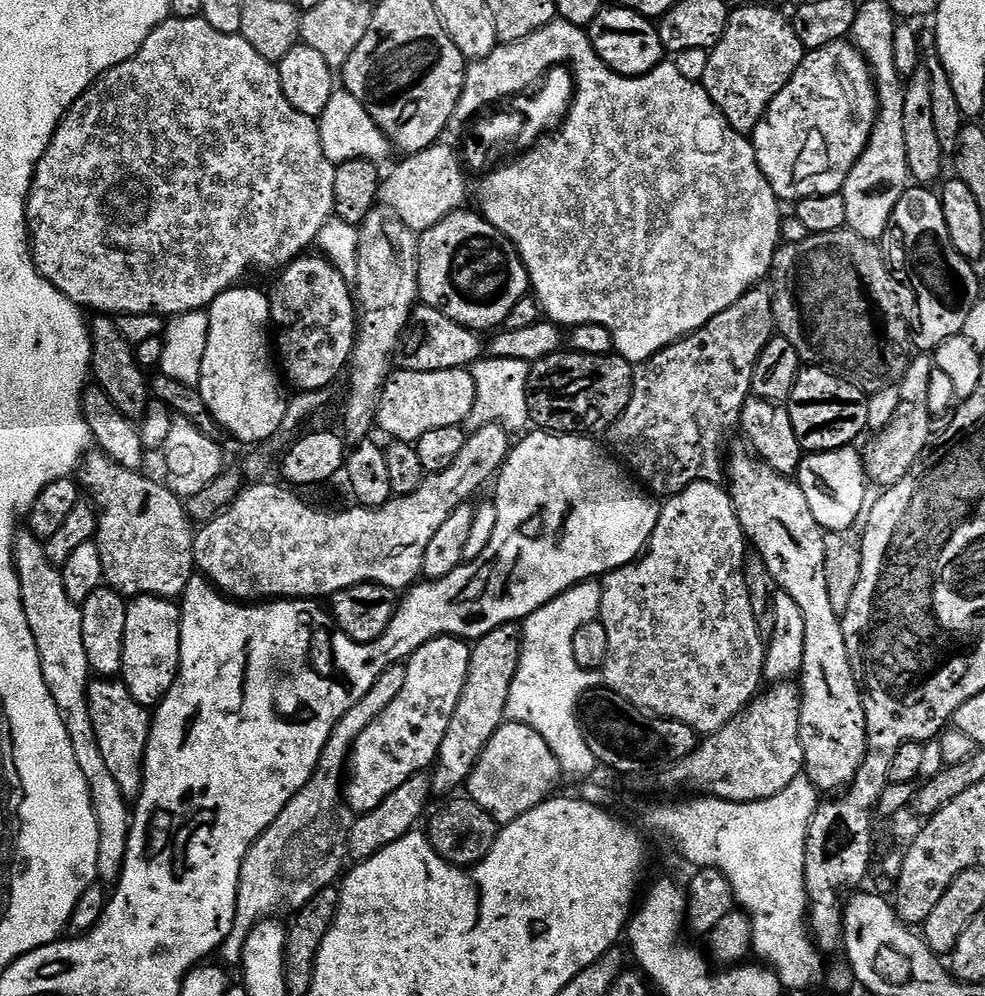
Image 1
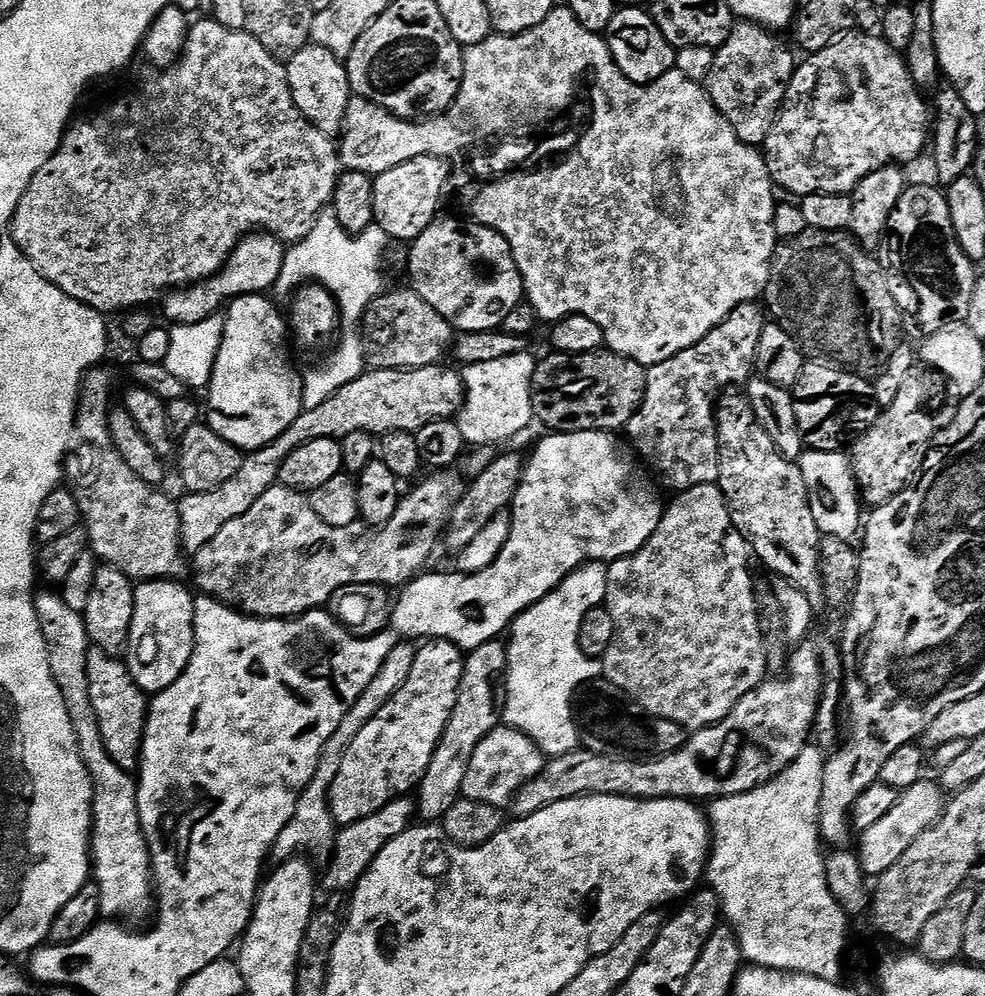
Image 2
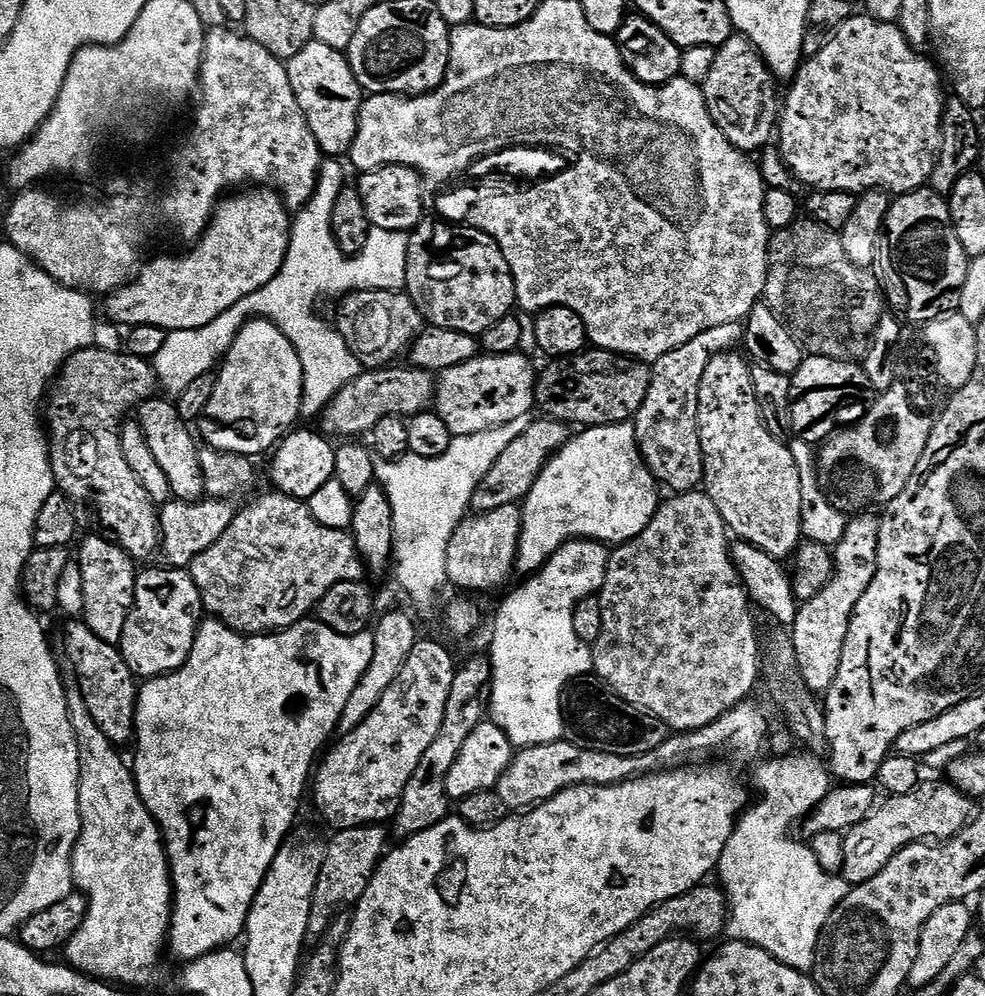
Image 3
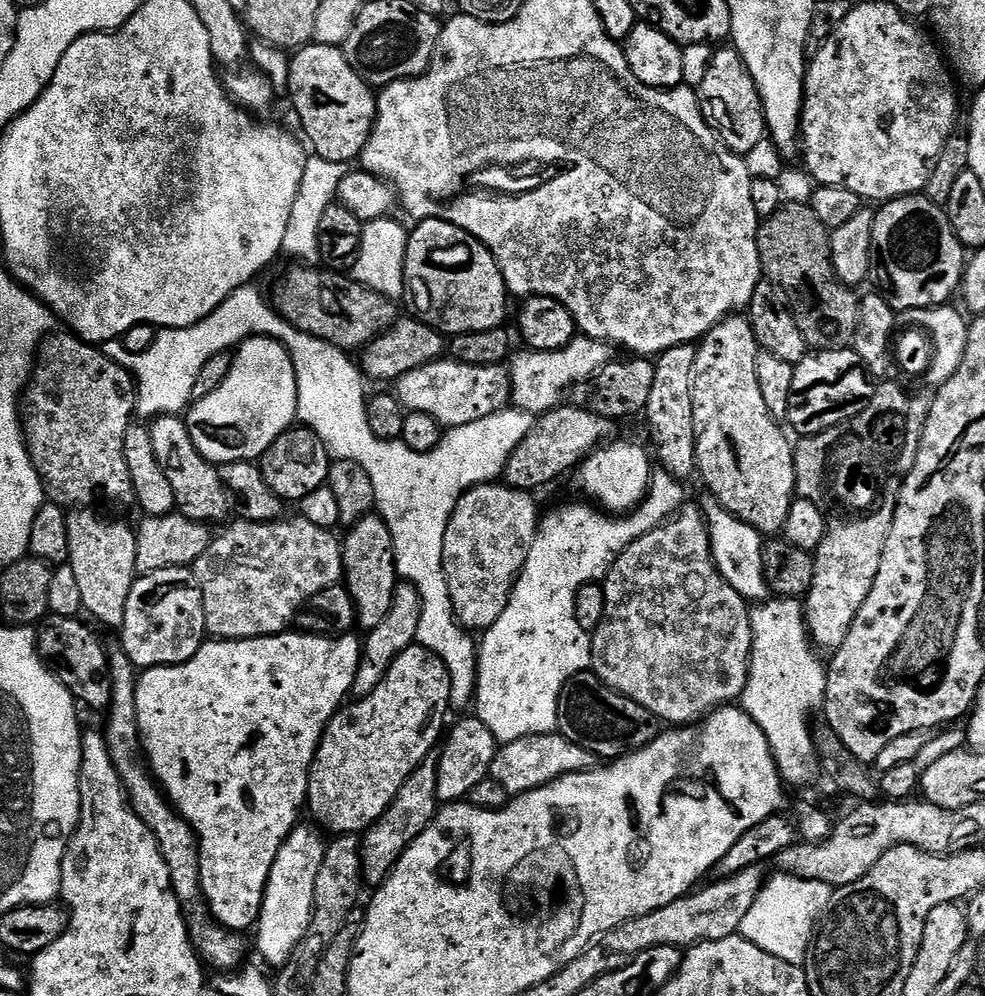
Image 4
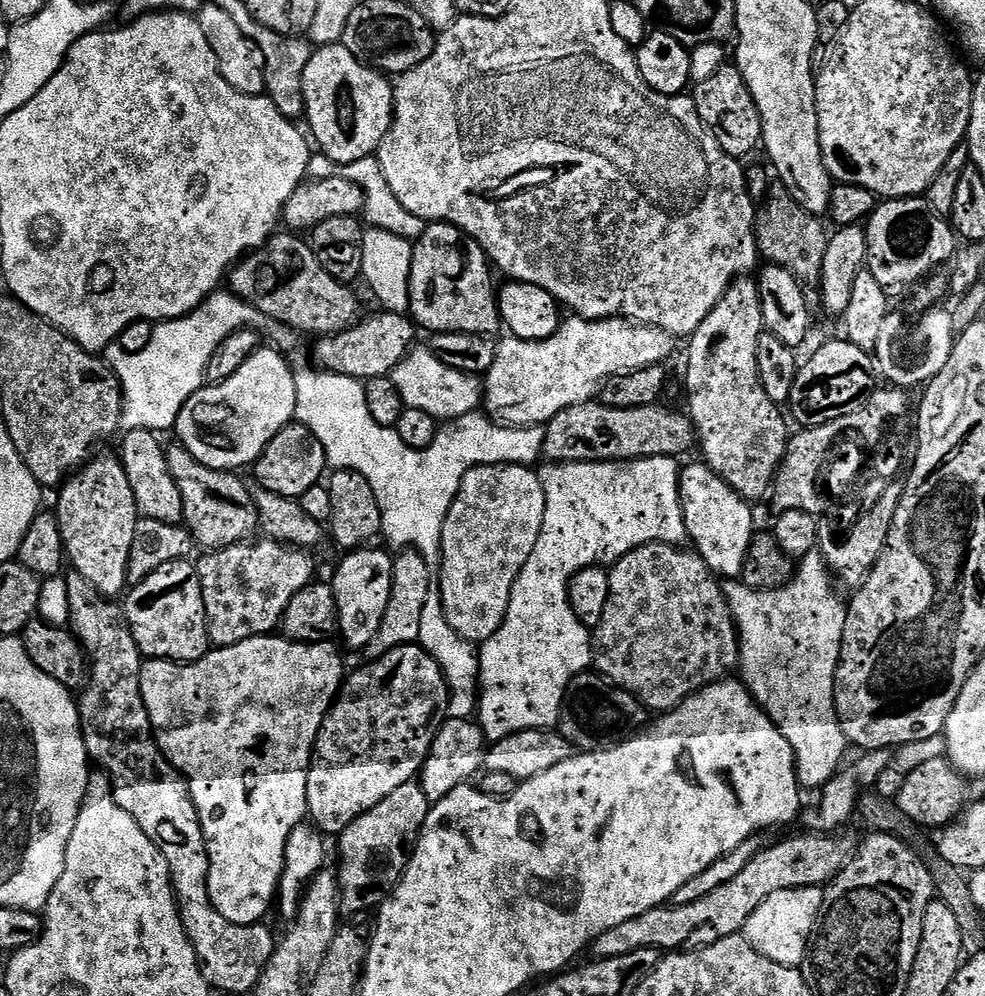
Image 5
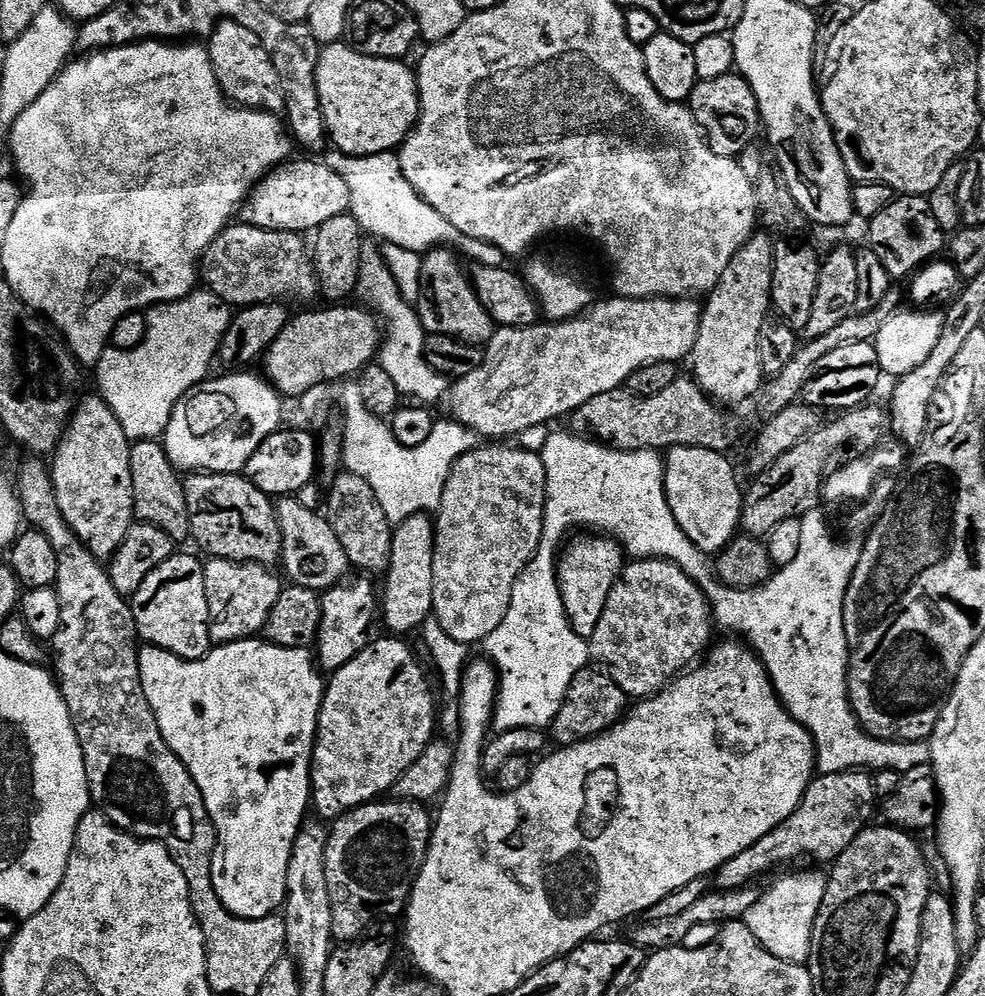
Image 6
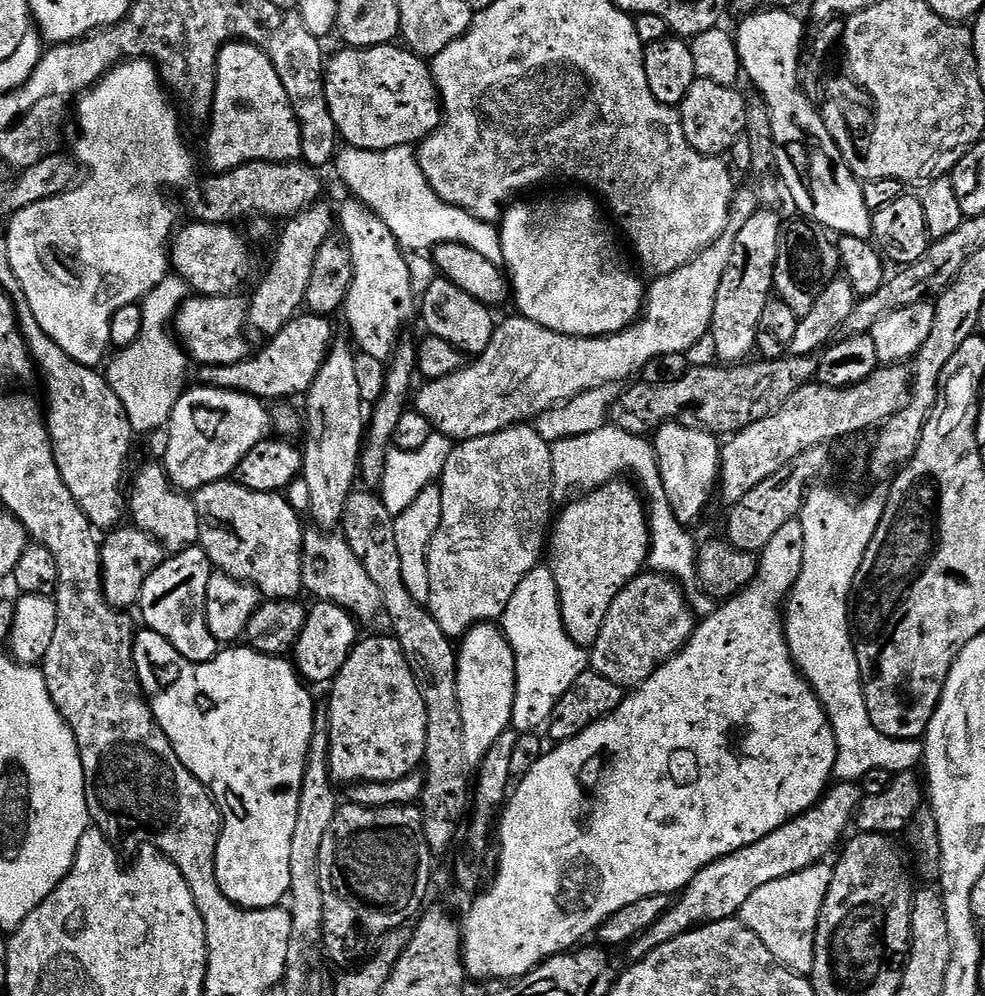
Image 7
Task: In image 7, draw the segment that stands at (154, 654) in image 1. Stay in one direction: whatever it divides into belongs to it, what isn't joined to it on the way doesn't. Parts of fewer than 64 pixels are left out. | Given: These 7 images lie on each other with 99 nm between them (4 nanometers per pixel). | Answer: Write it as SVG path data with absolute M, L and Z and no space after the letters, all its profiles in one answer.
M197 546L169 555L142 586L138 611L144 619L143 627L162 634L192 664L209 664L222 648L206 626L206 585L213 571L212 559Z

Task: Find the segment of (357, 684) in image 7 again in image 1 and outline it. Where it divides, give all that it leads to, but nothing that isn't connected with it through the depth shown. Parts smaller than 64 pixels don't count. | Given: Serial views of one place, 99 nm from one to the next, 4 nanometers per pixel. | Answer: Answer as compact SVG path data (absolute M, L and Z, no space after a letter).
M439 636L408 657L402 694L362 730L352 747L346 803L353 813L374 810L410 777L435 765L458 698L462 698L462 686L466 686L471 653L469 641L458 636Z

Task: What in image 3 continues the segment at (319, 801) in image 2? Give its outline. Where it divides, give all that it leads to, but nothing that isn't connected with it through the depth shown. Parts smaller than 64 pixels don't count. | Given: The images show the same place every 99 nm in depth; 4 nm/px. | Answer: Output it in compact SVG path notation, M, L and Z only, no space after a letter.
M388 612L375 621L372 637L374 638L374 658L370 658L370 666L366 666L366 674L354 686L354 694L350 694L350 702L346 702L346 710L340 715L341 733L352 732L382 702L382 694L394 686L398 674L402 674L402 666L406 666L406 658L410 658L410 650L414 650L418 633L416 624L404 612Z

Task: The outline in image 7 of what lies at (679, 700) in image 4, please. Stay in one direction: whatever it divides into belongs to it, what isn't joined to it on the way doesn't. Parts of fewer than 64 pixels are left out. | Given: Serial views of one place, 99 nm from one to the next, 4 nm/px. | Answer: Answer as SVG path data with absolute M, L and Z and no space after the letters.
M645 570L635 576L625 588L620 591L618 598L606 610L606 618L598 630L598 638L592 643L591 671L602 674L602 678L610 678L610 682L620 685L625 690L631 690L643 684L654 670L658 670L669 658L683 648L685 642L692 637L694 613L680 585L671 576L662 576L659 572Z

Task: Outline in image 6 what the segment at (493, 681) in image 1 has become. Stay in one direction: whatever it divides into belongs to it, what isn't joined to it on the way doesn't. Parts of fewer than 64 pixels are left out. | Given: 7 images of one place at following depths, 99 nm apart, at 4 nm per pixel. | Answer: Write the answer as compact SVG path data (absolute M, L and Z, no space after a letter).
M388 798L383 802L363 804L331 825L326 846L326 886L330 889L333 941L355 942L369 931L367 928L379 916L396 918L407 909L412 887L428 853L428 843L432 841L434 820L430 812L428 816L428 811L425 805L415 804L413 800Z

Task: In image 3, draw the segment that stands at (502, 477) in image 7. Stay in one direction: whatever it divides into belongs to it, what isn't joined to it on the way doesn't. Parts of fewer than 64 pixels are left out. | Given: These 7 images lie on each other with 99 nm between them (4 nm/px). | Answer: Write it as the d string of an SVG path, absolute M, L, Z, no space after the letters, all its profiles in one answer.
M511 504L498 506L498 510L472 514L464 519L454 530L454 538L450 538L450 550L446 550L448 584L461 588L464 594L492 592L502 587L516 567L523 517L523 511Z

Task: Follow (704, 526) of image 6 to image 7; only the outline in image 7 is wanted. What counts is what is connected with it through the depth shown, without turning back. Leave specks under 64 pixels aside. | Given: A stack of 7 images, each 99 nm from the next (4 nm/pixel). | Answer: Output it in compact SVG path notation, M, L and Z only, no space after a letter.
M672 421L657 429L653 440L657 462L666 490L667 501L680 524L692 525L704 512L710 491L715 491L719 481L719 439L713 434L679 421Z

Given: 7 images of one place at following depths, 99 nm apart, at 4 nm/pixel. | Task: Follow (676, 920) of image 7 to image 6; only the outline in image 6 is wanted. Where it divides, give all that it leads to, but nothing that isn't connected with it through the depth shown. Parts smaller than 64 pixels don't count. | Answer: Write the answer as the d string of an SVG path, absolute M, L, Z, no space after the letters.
M867 771L839 772L838 774L817 775L808 785L802 802L766 838L758 838L754 846L734 854L721 868L714 873L715 887L721 892L732 892L736 888L749 887L759 876L780 868L783 864L792 864L803 856L813 856L820 864L831 865L858 834L869 827L872 807L878 804L872 776Z

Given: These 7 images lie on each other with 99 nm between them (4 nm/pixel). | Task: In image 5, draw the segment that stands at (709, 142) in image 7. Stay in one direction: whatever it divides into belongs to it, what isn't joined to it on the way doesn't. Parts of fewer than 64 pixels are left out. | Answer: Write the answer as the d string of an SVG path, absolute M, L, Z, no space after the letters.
M725 62L718 71L710 74L710 78L706 78L706 82L695 85L694 99L702 122L712 131L727 156L745 158L758 148L764 131L760 111L748 89L746 78L735 63Z

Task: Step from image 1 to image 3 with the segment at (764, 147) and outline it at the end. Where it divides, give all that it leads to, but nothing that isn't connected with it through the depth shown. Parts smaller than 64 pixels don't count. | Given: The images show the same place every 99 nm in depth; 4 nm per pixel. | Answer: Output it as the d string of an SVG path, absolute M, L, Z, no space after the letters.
M853 14L832 33L818 54L807 57L801 63L796 79L791 81L789 88L792 89L783 97L782 111L778 121L778 144L780 140L780 156L784 159L785 166L808 187L808 190L817 192L863 194L879 190L889 194L903 194L917 192L920 188L925 187L931 181L932 171L936 165L936 155L940 152L940 127L944 121L946 107L946 101L944 101L946 88L942 83L942 72L935 63L933 64L924 57L924 54L910 46L910 42L902 34L899 23L878 21L867 14L860 14L860 16Z

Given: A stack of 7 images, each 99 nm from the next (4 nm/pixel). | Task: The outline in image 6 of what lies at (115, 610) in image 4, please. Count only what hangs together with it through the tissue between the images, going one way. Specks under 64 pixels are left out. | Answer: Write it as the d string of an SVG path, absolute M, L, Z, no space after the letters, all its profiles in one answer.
M86 396L77 403L64 437L50 457L50 471L62 518L66 518L90 554L108 562L136 520L134 478L130 474L133 441L128 439L122 422L118 422L103 396Z

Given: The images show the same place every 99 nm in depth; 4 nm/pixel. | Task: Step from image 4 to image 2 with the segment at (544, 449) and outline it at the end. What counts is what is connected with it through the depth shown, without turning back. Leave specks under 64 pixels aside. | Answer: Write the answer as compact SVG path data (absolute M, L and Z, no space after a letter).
M508 452L505 456L493 455L492 461L480 472L471 477L472 485L459 493L458 499L453 503L446 527L442 532L442 544L449 548L452 554L462 551L495 516L501 515L511 505L512 495L516 493L516 487L520 484L520 474L524 470L525 461L520 460L516 452Z

